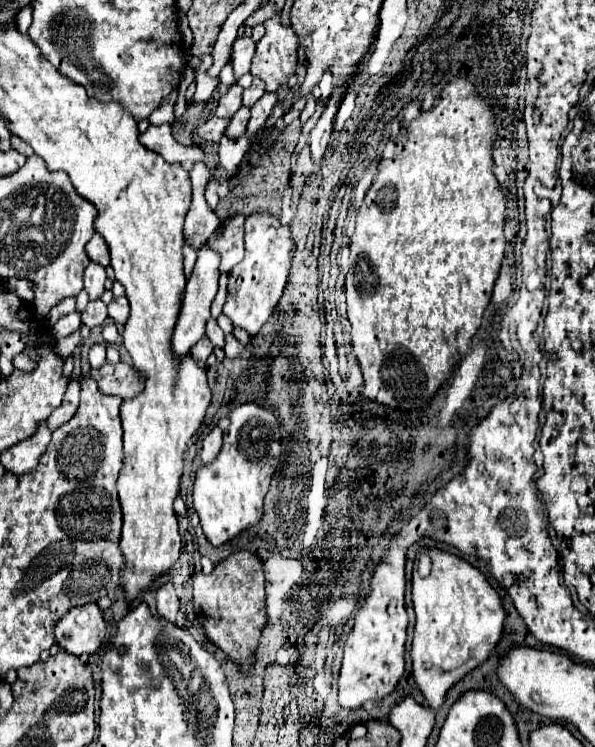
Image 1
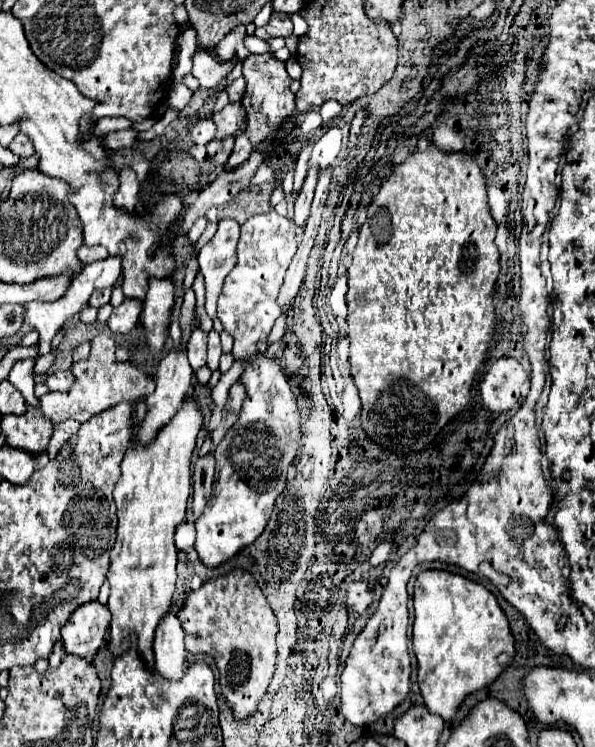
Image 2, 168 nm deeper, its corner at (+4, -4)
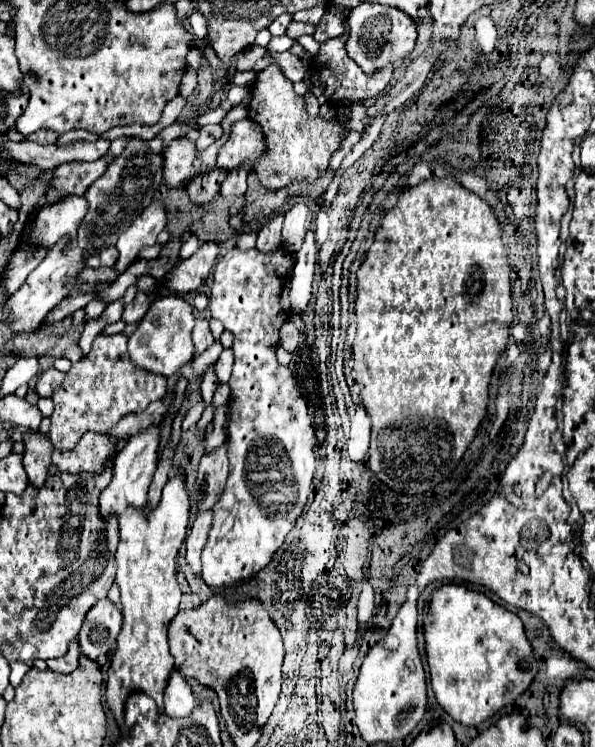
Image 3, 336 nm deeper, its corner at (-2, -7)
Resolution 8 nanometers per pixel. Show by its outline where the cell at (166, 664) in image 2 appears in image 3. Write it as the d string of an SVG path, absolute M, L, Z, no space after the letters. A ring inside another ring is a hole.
M174 667L164 689L164 711L170 717L186 717L194 709L194 705L196 699L192 687L188 685L188 679L184 679L184 675Z

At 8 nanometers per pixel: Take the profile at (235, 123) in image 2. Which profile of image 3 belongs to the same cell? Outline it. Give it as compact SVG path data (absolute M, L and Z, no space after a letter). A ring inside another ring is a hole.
M244 117L244 119L232 123L230 135L218 151L216 167L232 171L232 169L240 167L244 161L248 161L252 167L254 161L264 151L266 151L266 143L264 143L264 133L262 133L260 125L256 125L252 119Z

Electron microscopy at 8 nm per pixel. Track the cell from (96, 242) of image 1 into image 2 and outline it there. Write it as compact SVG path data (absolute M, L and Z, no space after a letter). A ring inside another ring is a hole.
M82 246L78 248L78 258L82 264L90 264L96 260L104 260L108 256L108 250L104 248L90 248L90 246Z

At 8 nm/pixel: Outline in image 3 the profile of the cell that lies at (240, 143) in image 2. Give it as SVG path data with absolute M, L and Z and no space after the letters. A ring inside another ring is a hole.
M236 169L236 173L230 173L220 187L220 195L222 197L244 195L246 193L246 177L248 177L248 173L244 173L244 169Z

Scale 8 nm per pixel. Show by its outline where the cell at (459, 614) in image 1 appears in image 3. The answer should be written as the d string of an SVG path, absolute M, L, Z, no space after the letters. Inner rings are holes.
M448 583L432 591L428 613L424 615L426 657L430 667L430 683L438 705L462 725L480 725L498 709L512 703L528 689L538 673L538 663L524 635L522 621L508 609L496 605L480 591L470 591L464 585Z

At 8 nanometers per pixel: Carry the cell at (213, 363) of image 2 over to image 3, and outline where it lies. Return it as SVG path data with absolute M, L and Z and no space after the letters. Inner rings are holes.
M210 365L204 375L202 375L202 383L200 383L200 391L202 391L202 399L206 405L212 403L212 395L218 387L218 377L216 377L216 365Z

